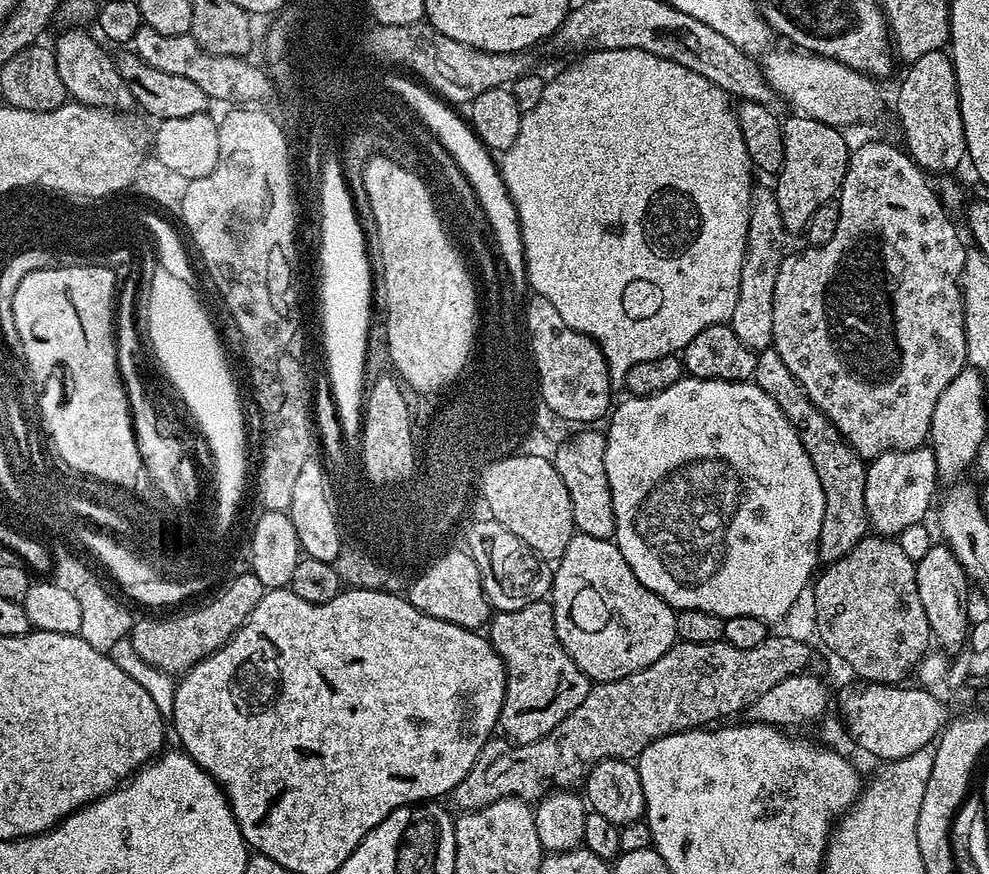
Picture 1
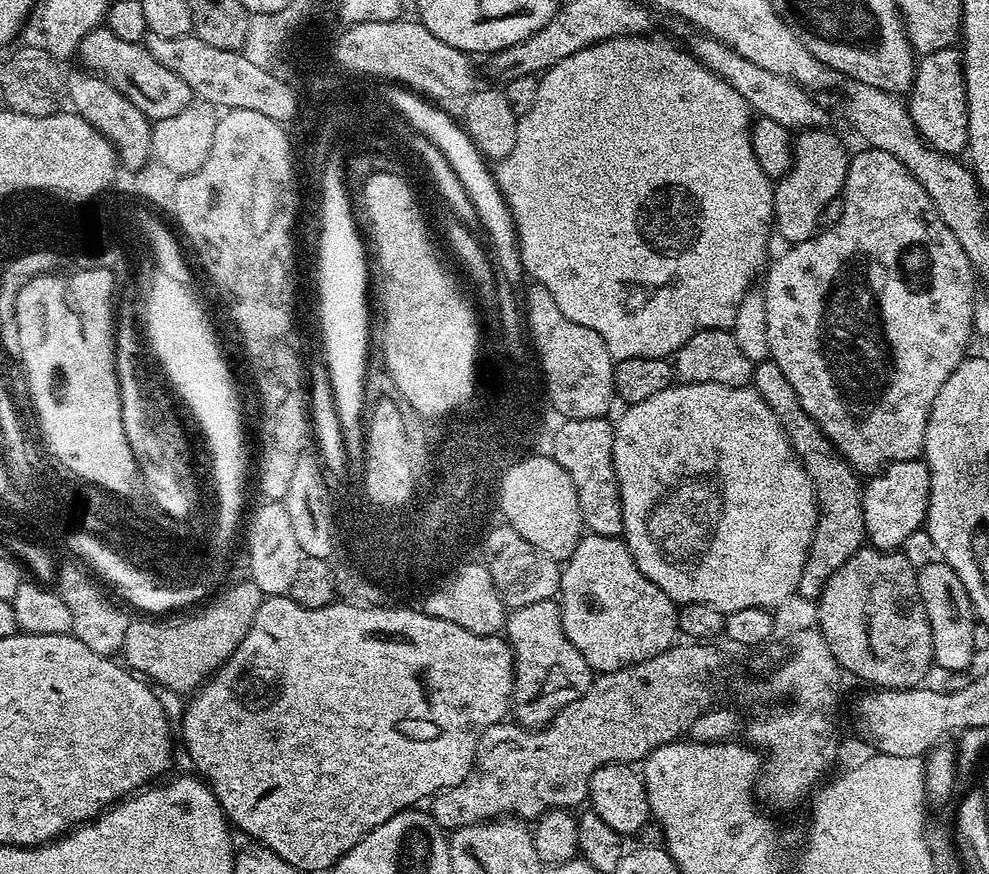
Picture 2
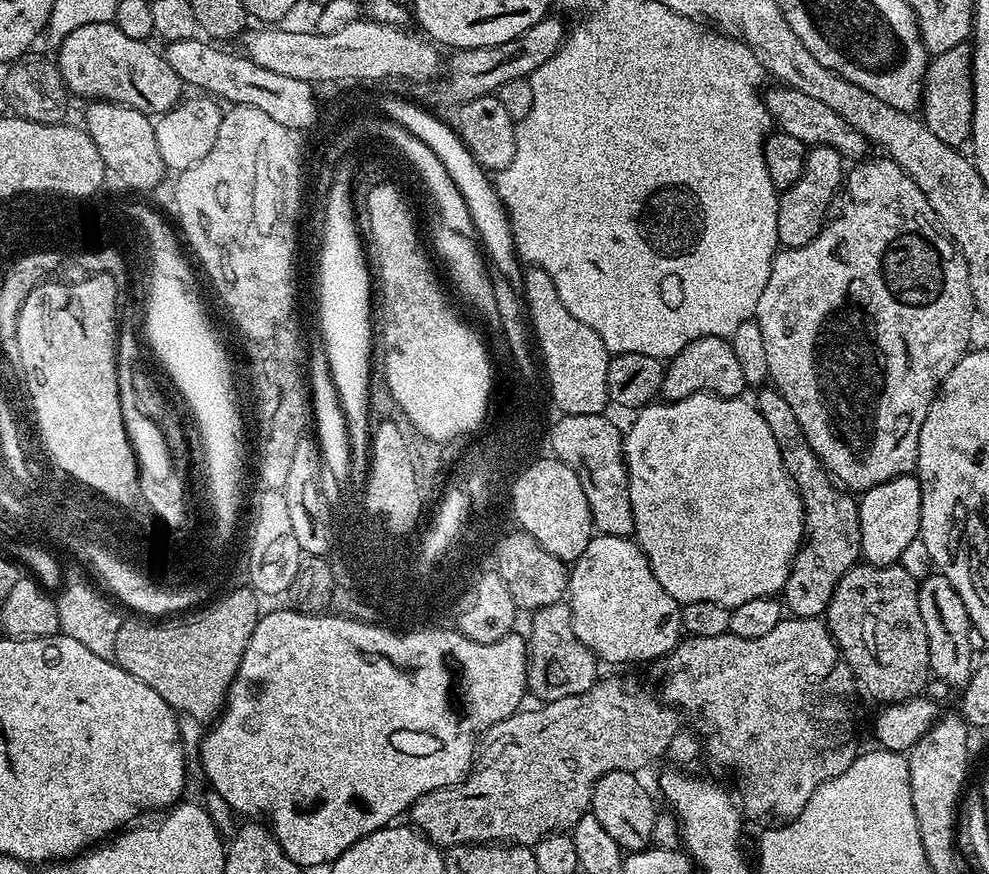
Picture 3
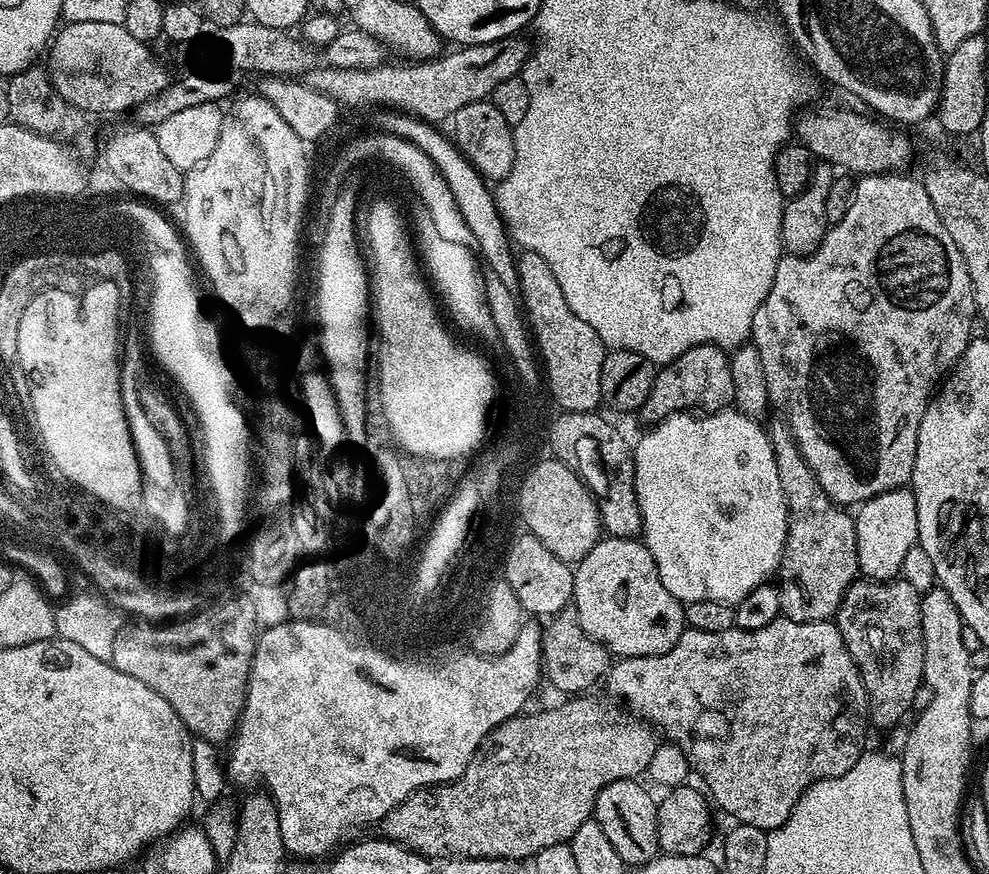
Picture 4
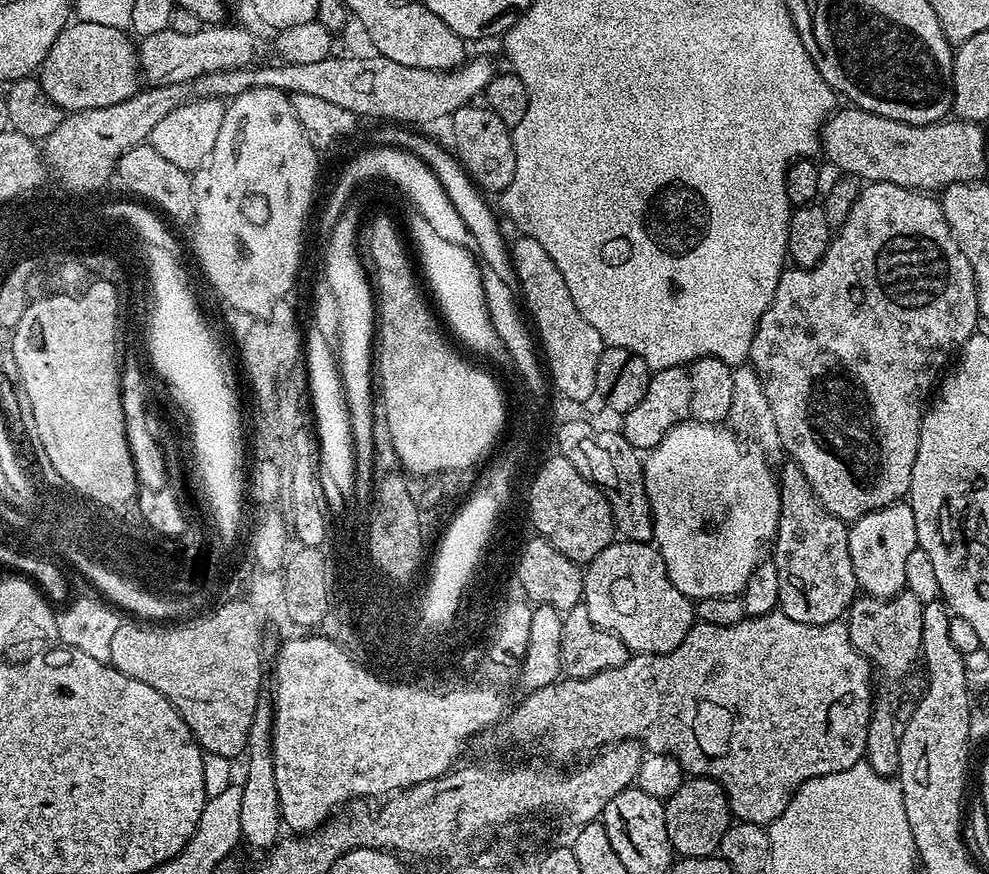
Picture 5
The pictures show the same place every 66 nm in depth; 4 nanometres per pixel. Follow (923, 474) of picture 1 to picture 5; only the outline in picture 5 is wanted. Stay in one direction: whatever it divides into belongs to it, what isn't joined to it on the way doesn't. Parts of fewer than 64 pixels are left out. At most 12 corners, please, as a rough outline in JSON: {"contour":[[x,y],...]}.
{"contour":[[897,502],[851,521],[859,591],[905,591],[918,547],[912,505]]}

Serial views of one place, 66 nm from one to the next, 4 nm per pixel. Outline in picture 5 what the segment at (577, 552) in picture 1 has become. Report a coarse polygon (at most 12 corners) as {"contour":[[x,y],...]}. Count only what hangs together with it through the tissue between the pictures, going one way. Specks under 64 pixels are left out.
{"contour":[[621,539],[583,569],[586,614],[629,653],[694,627],[659,548]]}

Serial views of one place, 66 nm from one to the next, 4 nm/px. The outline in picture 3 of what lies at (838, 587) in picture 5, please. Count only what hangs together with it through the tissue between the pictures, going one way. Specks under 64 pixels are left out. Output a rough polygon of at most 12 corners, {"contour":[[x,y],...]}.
{"contour":[[755,406],[804,503],[784,583],[793,617],[820,618],[861,559],[860,505],[822,466],[794,410]]}

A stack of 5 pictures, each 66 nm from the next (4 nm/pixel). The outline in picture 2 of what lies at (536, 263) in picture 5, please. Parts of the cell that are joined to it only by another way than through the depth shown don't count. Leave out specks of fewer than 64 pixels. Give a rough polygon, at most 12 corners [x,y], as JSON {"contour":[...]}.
{"contour":[[546,286],[522,312],[557,412],[594,416],[616,396],[614,361]]}

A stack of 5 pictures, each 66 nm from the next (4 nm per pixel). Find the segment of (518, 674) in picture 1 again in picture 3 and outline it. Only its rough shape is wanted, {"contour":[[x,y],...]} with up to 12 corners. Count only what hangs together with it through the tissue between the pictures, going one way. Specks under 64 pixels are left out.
{"contour":[[567,603],[531,613],[527,691],[547,702],[597,683]]}

